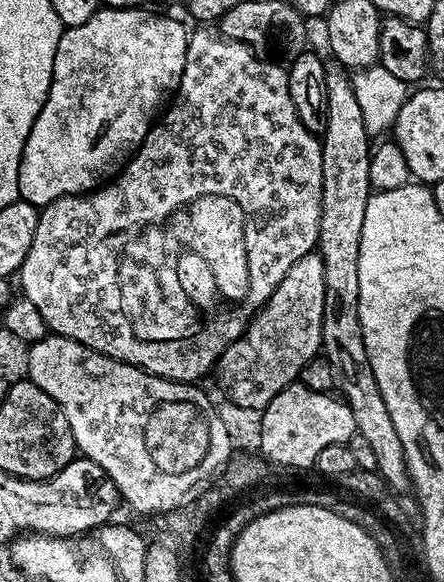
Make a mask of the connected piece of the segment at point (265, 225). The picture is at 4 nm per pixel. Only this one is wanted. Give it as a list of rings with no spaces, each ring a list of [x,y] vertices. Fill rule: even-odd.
[[[200,26],[200,27],[197,27],[197,28],[200,28],[200,29],[198,29],[198,30],[197,30],[197,32],[195,32],[195,31],[193,31],[193,32],[192,32],[192,33],[191,33],[191,35],[189,35],[189,37],[188,37],[188,45],[187,45],[187,46],[186,46],[186,66],[185,66],[185,67],[184,67],[184,73],[183,73],[183,74],[182,74],[182,78],[181,78],[181,79],[180,79],[180,84],[179,84],[179,86],[178,86],[178,87],[177,87],[177,88],[176,88],[176,91],[175,91],[175,93],[174,93],[174,95],[173,95],[173,96],[172,96],[172,97],[171,97],[171,100],[170,100],[170,103],[169,103],[169,104],[168,104],[168,105],[167,105],[167,107],[165,107],[165,108],[164,108],[164,109],[163,109],[163,112],[162,112],[162,115],[161,115],[161,116],[160,116],[160,117],[159,117],[159,119],[157,119],[157,120],[156,120],[156,121],[155,121],[155,123],[153,123],[153,126],[152,126],[152,129],[151,129],[151,130],[150,130],[150,131],[148,131],[148,133],[147,133],[147,134],[146,134],[146,138],[145,138],[145,139],[144,139],[144,140],[143,140],[143,141],[142,141],[142,143],[141,143],[141,144],[140,144],[140,149],[139,149],[139,150],[137,150],[137,152],[136,152],[136,153],[135,153],[135,154],[133,154],[133,156],[132,156],[132,158],[131,158],[131,160],[129,160],[129,161],[128,161],[128,163],[127,163],[127,164],[125,164],[125,165],[124,165],[124,167],[123,167],[123,169],[122,169],[122,171],[121,171],[121,172],[120,172],[120,173],[119,173],[119,175],[117,175],[117,176],[116,176],[116,177],[115,177],[115,179],[113,179],[113,180],[112,180],[112,181],[111,181],[111,182],[108,182],[108,183],[105,183],[105,184],[104,184],[104,185],[103,185],[103,186],[101,186],[101,187],[99,187],[99,188],[97,188],[97,189],[95,189],[95,190],[93,190],[93,191],[91,191],[91,192],[89,192],[89,193],[87,193],[87,194],[81,194],[81,195],[78,195],[78,196],[59,196],[59,198],[57,198],[57,199],[56,199],[56,200],[55,200],[55,201],[54,201],[54,203],[52,203],[52,204],[46,204],[46,205],[43,205],[43,207],[41,207],[41,208],[40,208],[40,209],[39,209],[39,214],[40,214],[40,217],[39,217],[39,218],[38,218],[38,230],[34,230],[34,242],[30,242],[30,254],[26,254],[26,262],[22,262],[22,266],[21,266],[21,267],[20,267],[20,270],[19,270],[19,273],[18,273],[18,281],[19,281],[19,280],[20,280],[20,289],[19,289],[19,291],[20,291],[20,292],[21,292],[21,293],[22,293],[22,295],[23,295],[23,296],[24,296],[24,297],[25,297],[25,298],[27,298],[27,299],[28,299],[28,300],[29,300],[29,301],[30,301],[30,302],[34,302],[34,306],[38,306],[38,314],[42,314],[42,318],[43,318],[43,319],[44,319],[44,324],[45,324],[45,327],[46,327],[46,328],[47,328],[47,331],[48,331],[48,332],[49,332],[49,333],[52,333],[52,334],[55,334],[55,335],[58,335],[58,336],[65,336],[65,337],[66,337],[66,338],[70,338],[70,339],[71,339],[71,340],[73,340],[73,341],[74,341],[74,342],[82,342],[82,346],[86,346],[86,347],[87,347],[87,348],[89,348],[89,349],[90,349],[90,350],[94,350],[94,351],[95,351],[95,352],[101,352],[101,354],[102,354],[102,355],[104,355],[104,356],[109,356],[109,357],[110,357],[110,358],[114,358],[114,359],[115,359],[115,360],[121,360],[121,361],[122,361],[122,362],[126,362],[126,363],[127,363],[127,364],[133,364],[133,365],[134,365],[134,366],[138,366],[138,367],[139,367],[139,368],[141,368],[141,369],[142,369],[142,370],[146,370],[146,371],[147,371],[147,372],[149,372],[149,373],[150,373],[150,374],[154,374],[154,375],[155,375],[155,376],[161,376],[161,377],[162,377],[162,378],[166,378],[166,379],[167,379],[167,380],[183,380],[183,381],[185,381],[185,382],[200,382],[200,379],[202,379],[202,378],[203,378],[203,376],[204,376],[204,375],[206,375],[206,374],[207,374],[207,372],[208,372],[208,375],[209,375],[209,373],[211,373],[211,372],[212,372],[212,371],[213,371],[213,369],[215,369],[215,367],[216,367],[216,361],[217,361],[217,360],[219,360],[219,358],[220,358],[220,356],[221,356],[221,354],[223,354],[223,353],[224,353],[224,351],[225,351],[225,350],[226,350],[226,346],[230,346],[230,345],[231,345],[231,344],[232,344],[232,343],[234,343],[234,342],[235,342],[235,340],[237,340],[237,338],[239,338],[239,336],[241,336],[241,334],[243,334],[243,333],[244,333],[244,327],[245,327],[245,326],[246,326],[246,325],[247,325],[247,324],[248,324],[248,322],[249,322],[249,320],[251,320],[251,319],[252,319],[252,317],[253,317],[253,316],[255,316],[255,314],[256,314],[256,311],[257,311],[257,310],[258,310],[258,309],[259,309],[259,308],[260,308],[260,307],[262,307],[262,305],[263,305],[263,304],[264,304],[264,303],[265,303],[265,302],[266,302],[266,301],[268,301],[268,299],[269,299],[269,298],[270,298],[270,294],[274,294],[274,290],[275,290],[275,289],[276,289],[276,287],[277,287],[277,286],[278,286],[278,282],[282,282],[282,278],[286,278],[286,270],[290,270],[290,266],[294,266],[294,262],[298,262],[298,258],[302,258],[302,257],[303,257],[303,256],[305,256],[305,254],[307,254],[307,253],[308,253],[308,252],[311,252],[311,251],[313,251],[313,249],[315,249],[315,248],[316,248],[316,247],[317,247],[317,243],[316,243],[316,239],[317,239],[317,238],[318,238],[318,226],[319,226],[319,225],[320,225],[320,211],[321,211],[321,210],[322,210],[322,150],[321,150],[321,149],[320,149],[320,145],[321,145],[321,141],[320,141],[320,140],[319,140],[319,139],[318,139],[318,136],[317,136],[317,133],[315,133],[315,132],[311,132],[311,131],[310,131],[310,130],[306,130],[306,126],[302,126],[302,122],[301,122],[301,121],[300,121],[300,119],[299,119],[299,118],[298,118],[298,114],[297,114],[297,113],[296,113],[296,111],[295,111],[295,110],[294,110],[294,102],[293,102],[293,101],[292,101],[292,99],[291,99],[291,98],[290,98],[290,86],[289,86],[289,85],[288,85],[288,74],[287,74],[287,71],[285,71],[285,69],[284,69],[284,68],[283,68],[283,67],[282,67],[282,68],[281,68],[281,69],[280,69],[280,68],[279,68],[279,66],[278,66],[278,65],[276,65],[276,64],[267,64],[267,62],[266,62],[266,61],[264,61],[264,60],[259,60],[259,58],[258,58],[258,57],[256,57],[256,56],[259,56],[259,55],[257,55],[257,53],[256,53],[256,52],[255,52],[255,51],[253,51],[253,49],[250,49],[250,48],[247,48],[247,46],[245,46],[245,45],[244,45],[244,44],[240,44],[240,43],[238,43],[238,41],[236,41],[236,40],[227,40],[227,38],[226,38],[226,37],[225,37],[225,36],[222,36],[222,35],[220,35],[220,33],[219,33],[219,31],[216,31],[216,30],[213,30],[213,29],[212,29],[212,32],[211,32],[211,30],[210,30],[210,29],[208,29],[208,28],[211,28],[211,27],[208,27],[208,26]],[[176,282],[184,282],[184,288],[186,288],[186,292],[188,292],[188,294],[190,294],[190,296],[192,296],[192,298],[194,298],[194,300],[196,300],[196,302],[202,302],[202,304],[204,304],[204,302],[206,302],[206,300],[212,300],[212,302],[208,302],[208,332],[196,332],[196,330],[198,330],[198,324],[196,324],[196,328],[192,328],[192,326],[194,326],[194,324],[192,324],[192,318],[186,318],[186,294],[184,294],[184,292],[182,292],[182,290],[180,290],[180,286],[178,286],[178,284],[176,284]]]

